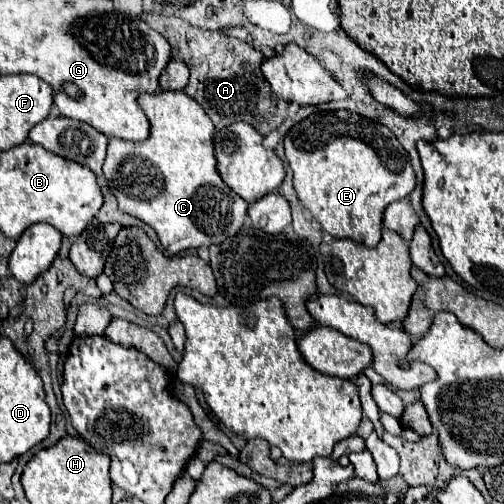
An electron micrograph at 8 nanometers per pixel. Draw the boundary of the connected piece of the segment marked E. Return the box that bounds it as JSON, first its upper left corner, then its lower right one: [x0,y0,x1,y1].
[285,112,417,248]

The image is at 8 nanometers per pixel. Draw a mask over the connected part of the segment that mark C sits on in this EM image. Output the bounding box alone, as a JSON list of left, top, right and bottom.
[103,92,247,254]

